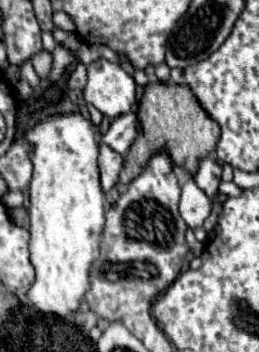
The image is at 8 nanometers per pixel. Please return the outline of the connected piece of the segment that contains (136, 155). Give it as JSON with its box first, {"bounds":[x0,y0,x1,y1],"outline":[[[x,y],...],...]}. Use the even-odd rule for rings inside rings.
{"bounds":[119,82,219,184],"outline":[[[161,82],[143,86],[143,96],[139,102],[139,134],[135,142],[131,144],[129,154],[125,156],[125,166],[121,170],[119,180],[123,184],[131,182],[131,178],[139,176],[151,154],[165,146],[177,166],[197,166],[211,150],[215,150],[215,144],[219,142],[219,124],[199,106],[199,100],[195,98],[193,90],[189,86],[167,86]]]}

